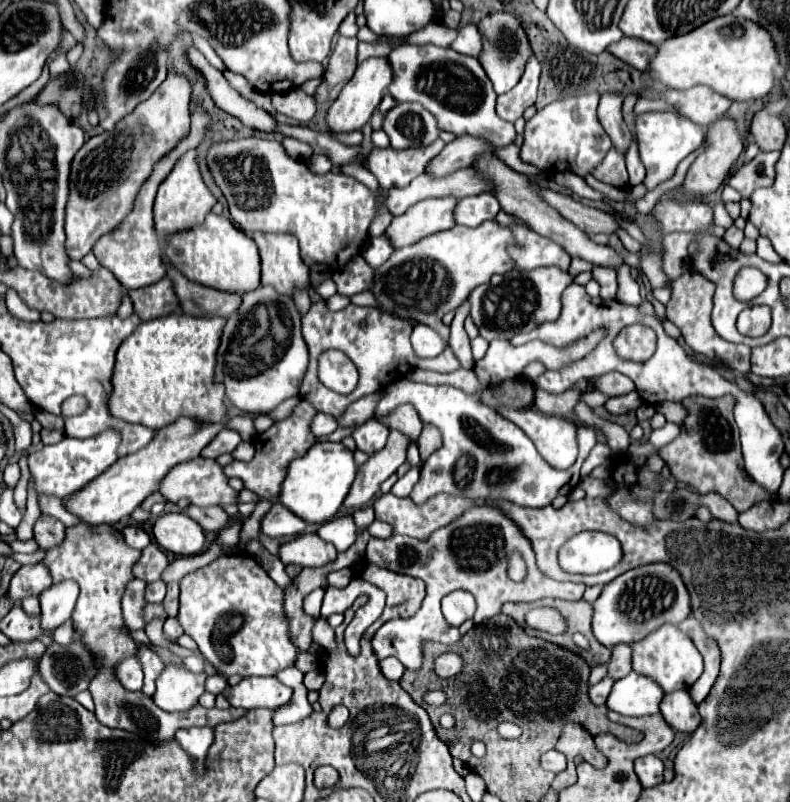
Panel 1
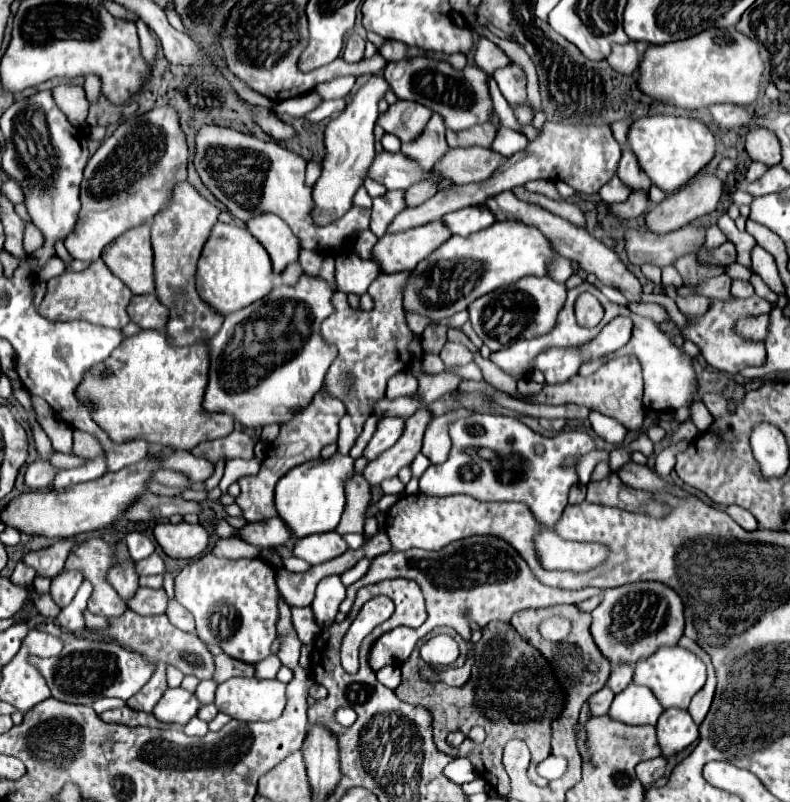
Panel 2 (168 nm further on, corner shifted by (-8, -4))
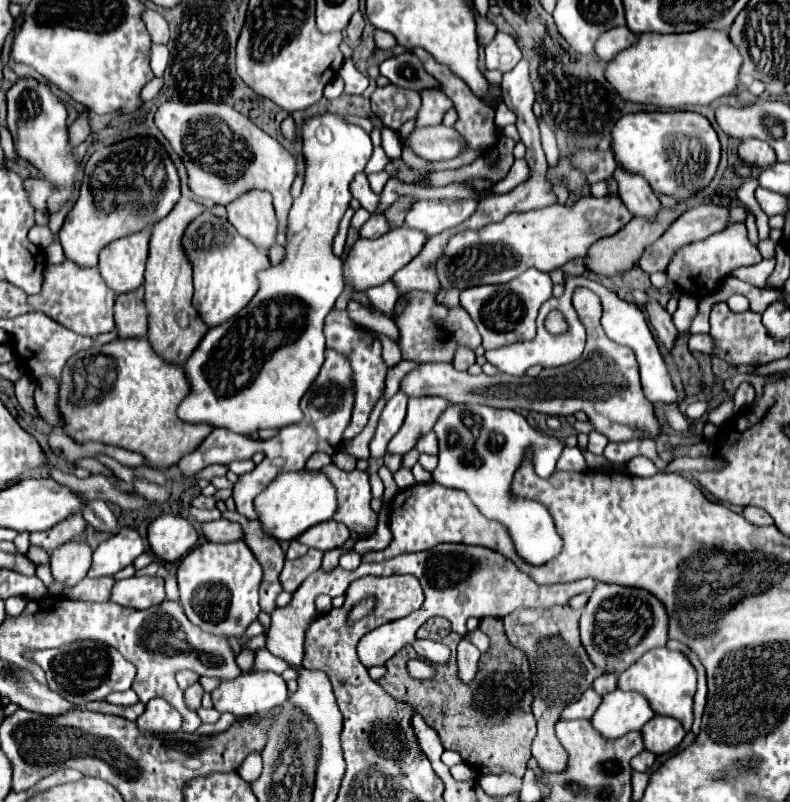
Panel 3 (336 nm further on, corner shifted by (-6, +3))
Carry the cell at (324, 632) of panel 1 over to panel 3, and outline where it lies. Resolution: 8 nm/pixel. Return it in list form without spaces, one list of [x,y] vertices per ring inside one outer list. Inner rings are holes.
[[[339,548],[339,550],[331,550],[331,552],[327,552],[325,556],[323,556],[323,570],[325,572],[331,572],[335,566],[337,566],[337,560],[339,560],[339,556],[341,554],[345,554],[345,548]]]

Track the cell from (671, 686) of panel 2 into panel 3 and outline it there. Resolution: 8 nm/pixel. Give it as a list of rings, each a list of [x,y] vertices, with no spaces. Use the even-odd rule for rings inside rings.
[[[653,648],[651,652],[645,652],[635,664],[631,664],[625,672],[619,674],[619,688],[621,690],[637,690],[647,696],[651,702],[651,708],[655,708],[657,714],[673,716],[683,722],[683,726],[689,730],[693,724],[693,694],[697,686],[697,672],[689,658],[683,652],[669,650],[669,648]]]

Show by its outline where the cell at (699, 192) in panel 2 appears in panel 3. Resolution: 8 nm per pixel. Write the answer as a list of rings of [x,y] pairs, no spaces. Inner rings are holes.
[[[677,202],[673,208],[661,208],[661,210],[655,214],[655,218],[639,218],[639,216],[635,216],[625,228],[621,228],[621,230],[619,230],[617,234],[613,234],[611,238],[597,240],[597,242],[589,248],[589,252],[587,252],[587,256],[585,256],[589,270],[593,270],[593,272],[597,272],[597,274],[601,274],[601,276],[615,276],[615,274],[619,274],[619,272],[623,272],[623,270],[629,270],[629,268],[639,260],[643,248],[649,246],[649,244],[653,244],[653,242],[667,230],[667,226],[669,226],[675,218],[679,218],[687,208],[689,208],[687,202]]]

